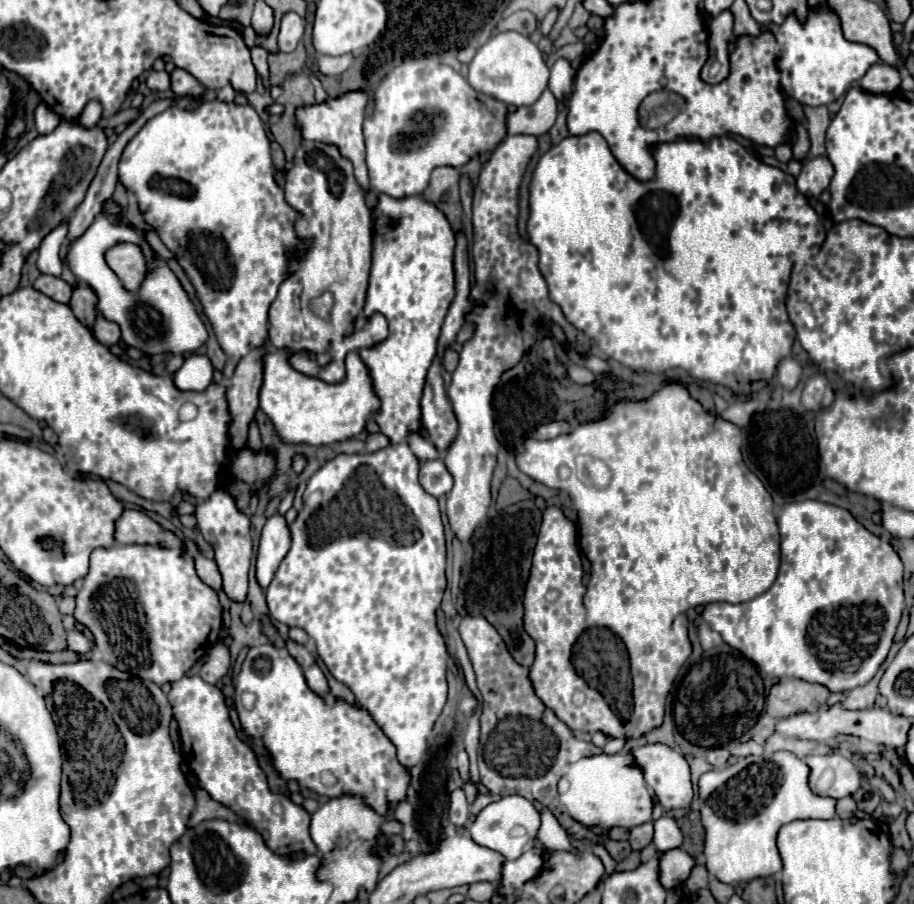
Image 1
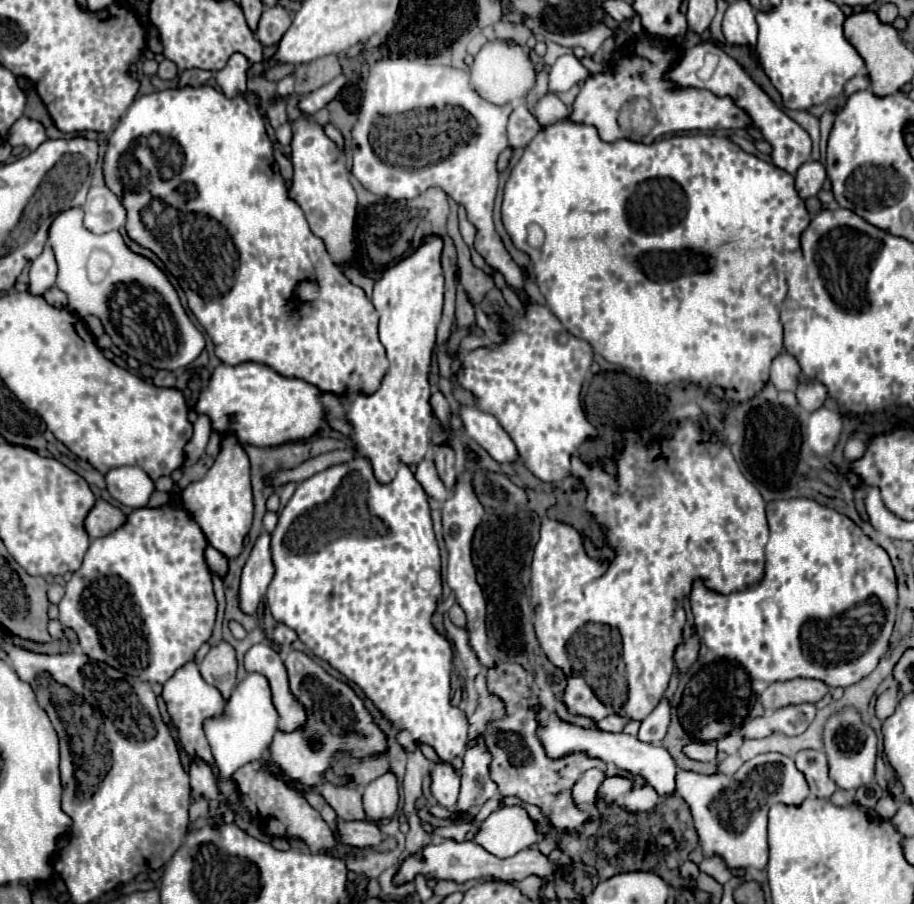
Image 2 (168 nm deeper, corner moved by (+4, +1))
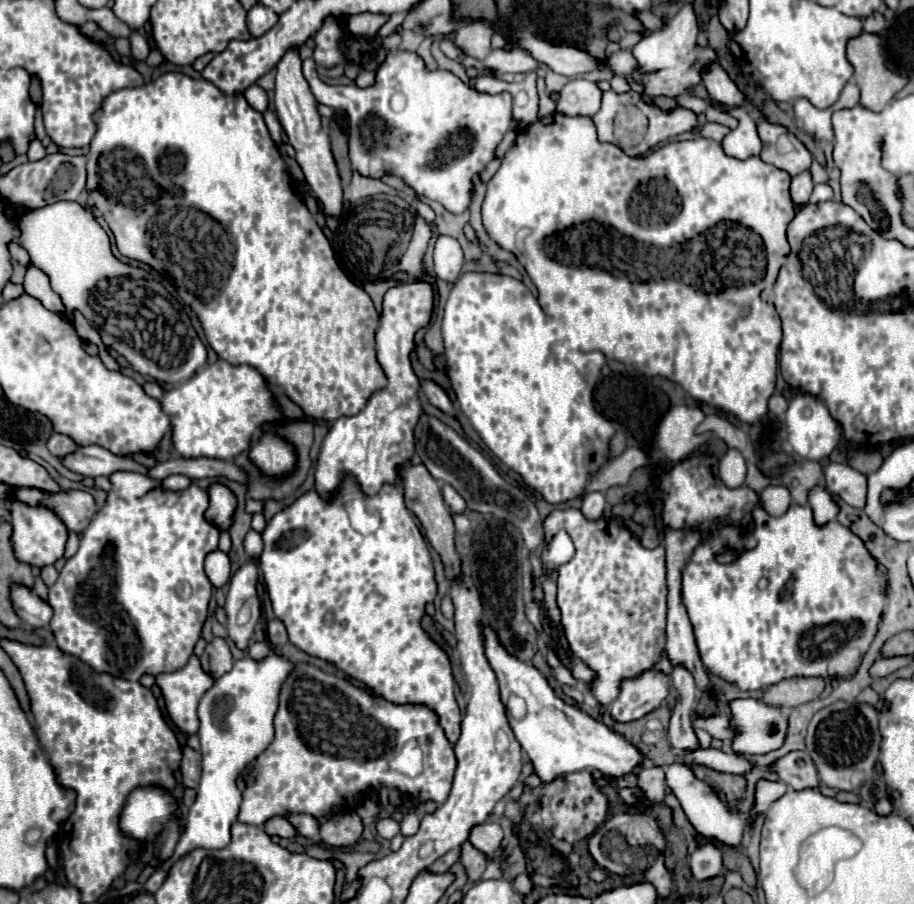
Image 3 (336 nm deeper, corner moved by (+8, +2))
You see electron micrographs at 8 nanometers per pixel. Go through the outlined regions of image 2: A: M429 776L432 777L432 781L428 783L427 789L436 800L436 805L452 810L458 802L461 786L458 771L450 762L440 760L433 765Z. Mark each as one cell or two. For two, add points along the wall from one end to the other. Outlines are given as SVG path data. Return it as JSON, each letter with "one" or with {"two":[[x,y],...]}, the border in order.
{"A":"one"}

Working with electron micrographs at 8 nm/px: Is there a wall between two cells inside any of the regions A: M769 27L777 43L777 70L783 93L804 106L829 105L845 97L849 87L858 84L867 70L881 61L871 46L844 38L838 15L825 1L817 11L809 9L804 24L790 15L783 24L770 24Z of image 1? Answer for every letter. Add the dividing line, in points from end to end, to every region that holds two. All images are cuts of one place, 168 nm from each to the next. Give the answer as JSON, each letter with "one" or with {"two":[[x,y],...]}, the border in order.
{"A":"one"}

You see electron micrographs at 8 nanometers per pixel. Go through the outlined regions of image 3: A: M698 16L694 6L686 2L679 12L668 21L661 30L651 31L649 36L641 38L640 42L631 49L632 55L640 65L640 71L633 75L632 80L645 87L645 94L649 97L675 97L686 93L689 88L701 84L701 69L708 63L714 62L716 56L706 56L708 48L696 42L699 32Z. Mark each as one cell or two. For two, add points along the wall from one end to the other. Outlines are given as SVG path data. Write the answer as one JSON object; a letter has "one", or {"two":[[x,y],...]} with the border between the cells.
{"A":"one"}

